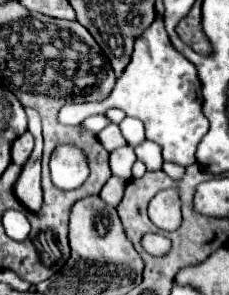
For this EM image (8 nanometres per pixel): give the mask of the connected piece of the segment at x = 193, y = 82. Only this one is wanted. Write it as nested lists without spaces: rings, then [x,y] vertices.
[[[156,17],[154,23],[136,39],[132,61],[118,77],[110,97],[98,103],[66,104],[59,111],[58,121],[62,124],[80,124],[90,115],[104,113],[108,107],[118,107],[126,111],[126,115],[138,117],[146,127],[146,139],[162,147],[164,161],[184,167],[196,162],[197,145],[208,131],[208,119],[202,113],[200,81],[194,65],[174,51],[162,17]]]

